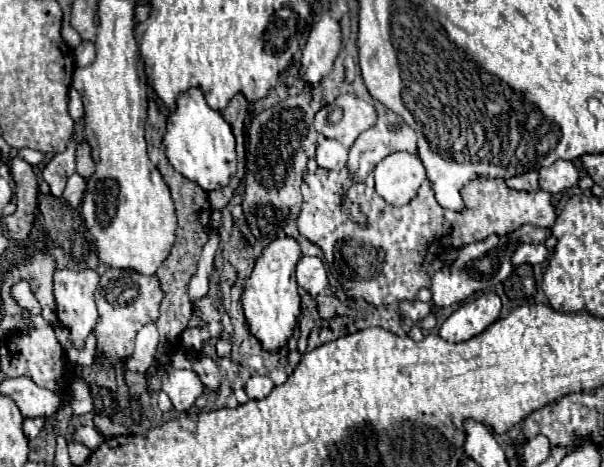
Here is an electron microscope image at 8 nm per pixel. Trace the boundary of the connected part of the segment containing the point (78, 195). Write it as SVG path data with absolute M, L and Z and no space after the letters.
M71 177L67 181L67 187L65 187L65 201L71 205L71 207L79 207L81 205L81 199L83 199L83 191L85 191L85 179L83 177Z

